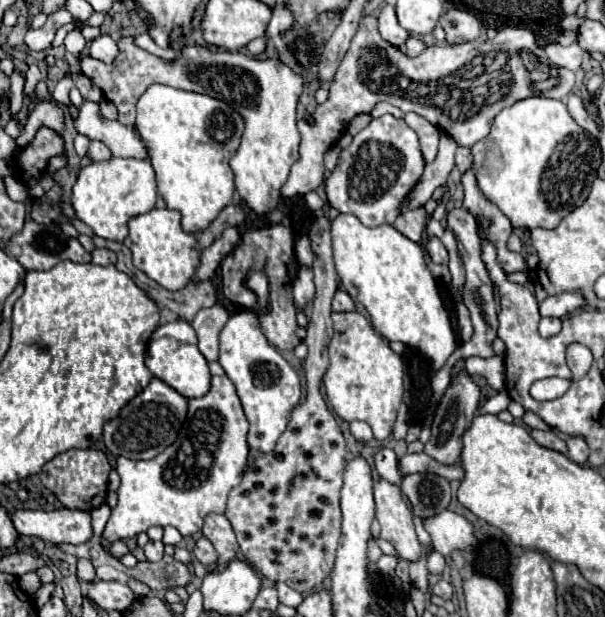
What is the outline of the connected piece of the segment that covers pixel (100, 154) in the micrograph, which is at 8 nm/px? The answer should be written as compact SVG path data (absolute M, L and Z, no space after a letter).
M91 141L89 149L87 149L87 157L91 161L109 161L111 159L111 151L101 141Z

